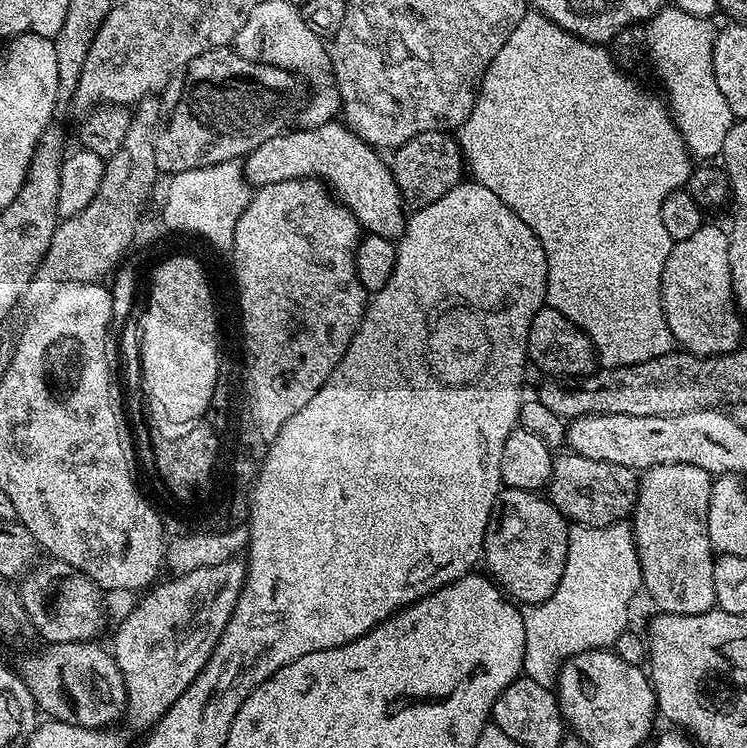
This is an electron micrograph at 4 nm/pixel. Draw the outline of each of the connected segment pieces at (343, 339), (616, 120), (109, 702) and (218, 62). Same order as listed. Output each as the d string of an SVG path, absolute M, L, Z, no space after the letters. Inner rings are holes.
M305 178L266 184L257 187L251 193L250 199L252 206L248 212L245 212L244 219L240 220L236 231L236 267L239 272L240 289L243 293L244 320L247 320L250 358L255 366L260 366L260 368L252 368L252 372L256 372L254 376L264 380L263 385L268 387L268 392L274 392L274 390L278 392L282 385L300 386L300 396L304 398L304 401L310 402L310 398L314 398L314 394L318 394L318 390L324 385L326 378L330 378L330 374L346 354L346 350L358 330L360 320L364 317L364 309L368 306L370 294L362 286L356 273L356 248L362 239L362 229L360 223L354 218L354 214L347 206L340 203L323 180Z
M530 10L522 18L522 22L514 26L514 34L506 38L506 46L498 50L494 62L490 62L480 83L480 91L476 93L474 110L458 129L460 153L464 156L471 179L486 186L486 190L498 194L498 198L502 198L502 202L506 202L506 206L510 206L510 210L514 210L514 214L518 214L518 218L522 218L522 222L526 222L526 226L534 230L538 242L542 242L548 271L547 307L558 310L558 314L574 322L574 326L578 326L588 335L588 341L595 348L599 363L606 368L629 368L638 362L646 362L650 358L658 358L673 351L672 331L664 317L660 297L662 266L673 246L673 240L662 222L662 204L668 195L687 185L694 171L694 157L682 134L676 129L667 103L628 76L631 75L617 64L613 53L605 45L591 44L589 40L578 38L562 30L562 26L550 22L550 18L542 13Z
M83 640L65 644L44 644L41 652L32 652L18 664L20 677L26 682L37 709L45 717L68 720L83 728L108 728L125 715L128 695L118 670L118 662L100 642ZM68 696L72 696L72 716L68 714Z
M228 46L215 48L206 54L198 54L198 58L191 60L184 67L179 77L173 80L162 93L162 108L166 115L163 117L160 130L157 132L156 141L154 142L154 158L156 159L157 169L161 173L168 172L167 174L175 174L182 170L198 170L202 166L214 166L218 162L230 162L231 160L240 160L241 158L248 157L254 149L262 146L262 142L270 142L270 138L274 138L280 135L281 132L293 127L298 113L304 108L306 103L306 92L302 84L302 89L300 89L299 82L301 84L301 81L291 72L287 72L286 69L278 69L268 63L248 61Z

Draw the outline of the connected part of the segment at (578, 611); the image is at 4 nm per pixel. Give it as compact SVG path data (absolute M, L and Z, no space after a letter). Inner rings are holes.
M631 523L601 528L572 524L568 530L566 566L554 594L540 604L527 605L522 612L526 636L523 675L555 689L564 661L583 652L611 649L618 634L629 631L632 599L641 588L640 563Z

